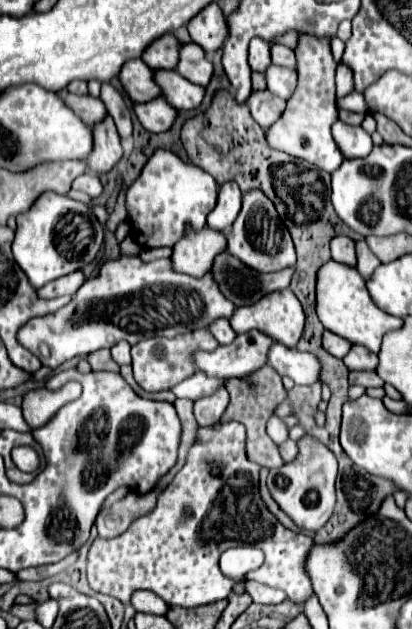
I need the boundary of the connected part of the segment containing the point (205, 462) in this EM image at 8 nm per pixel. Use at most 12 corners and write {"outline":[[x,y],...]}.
{"outline":[[242,423],[200,429],[156,509],[88,553],[130,603],[226,599],[222,551],[256,545],[294,603],[314,541],[258,493]]}

